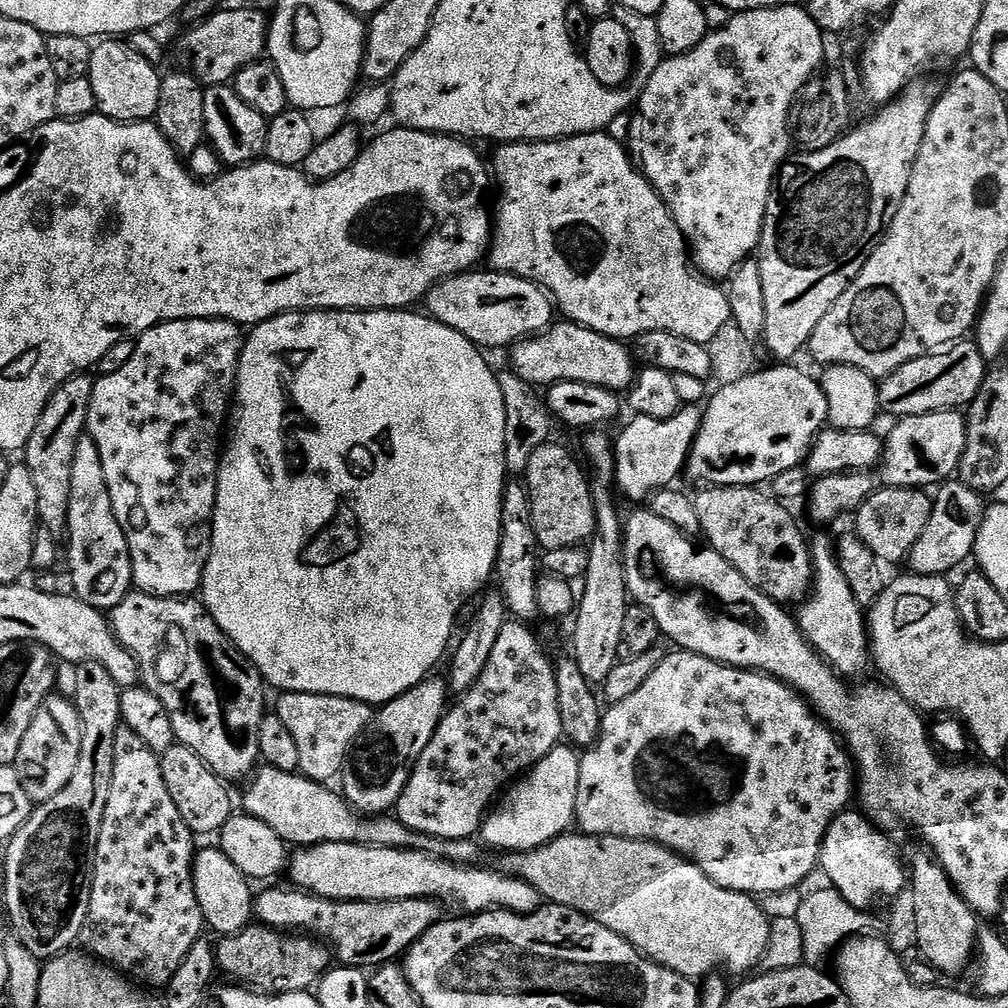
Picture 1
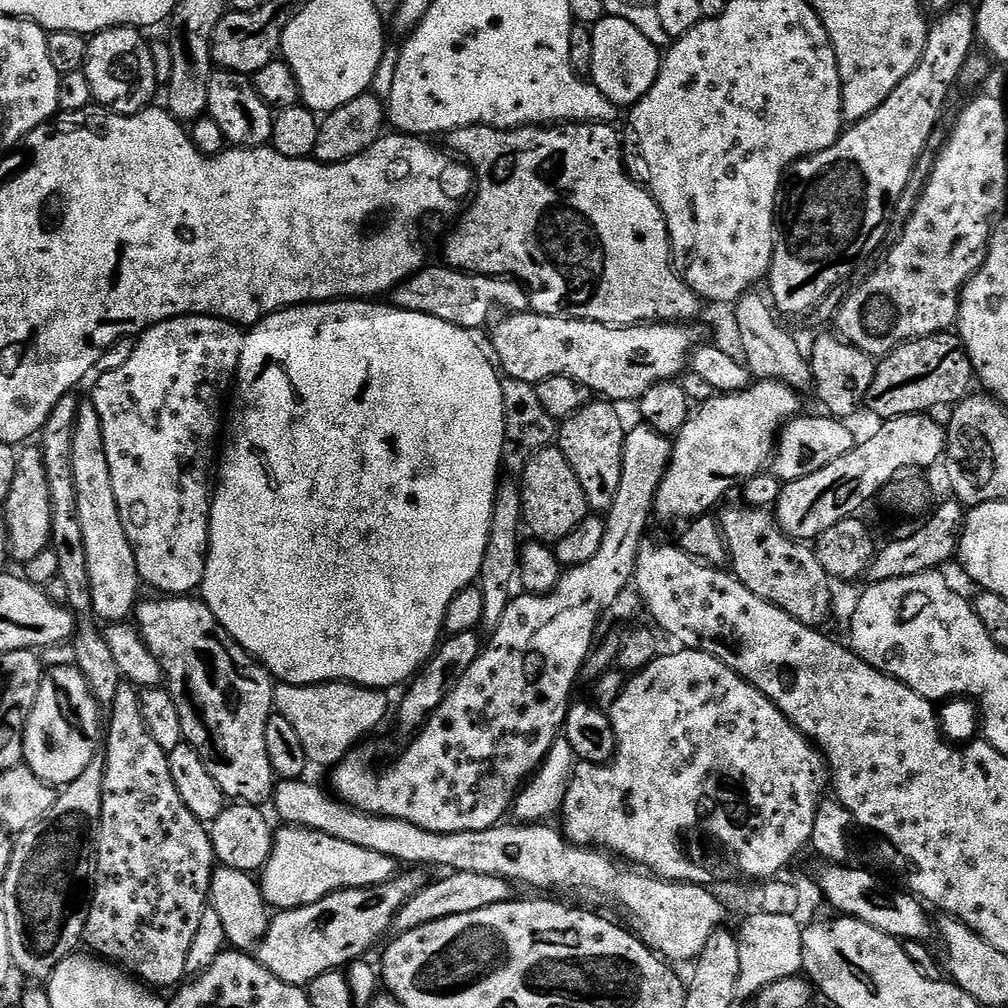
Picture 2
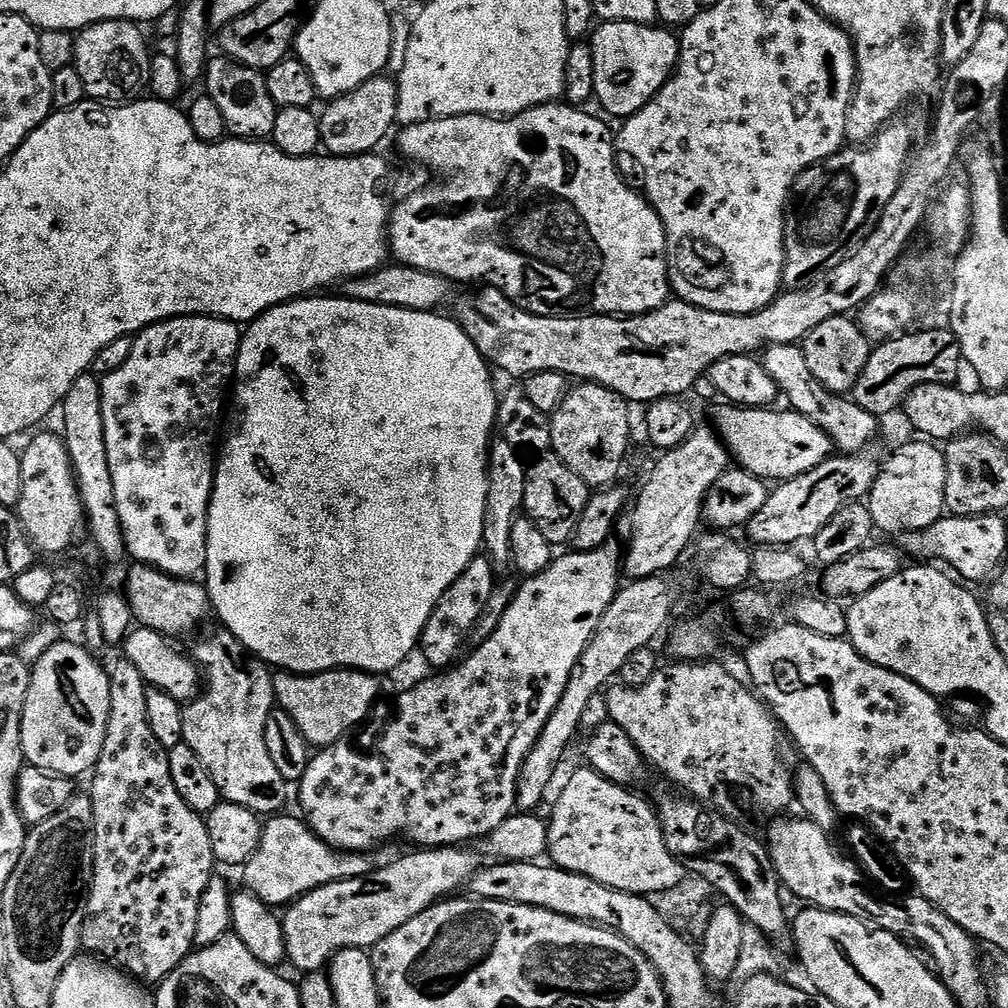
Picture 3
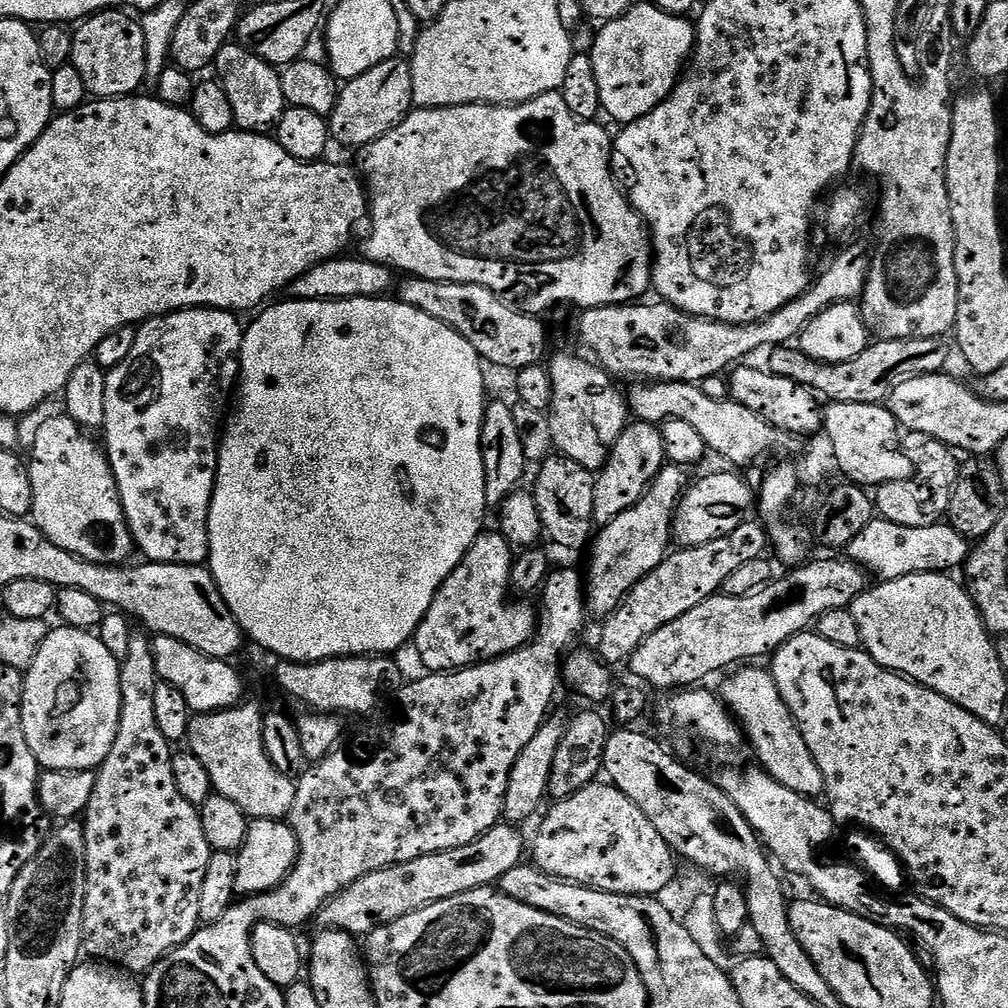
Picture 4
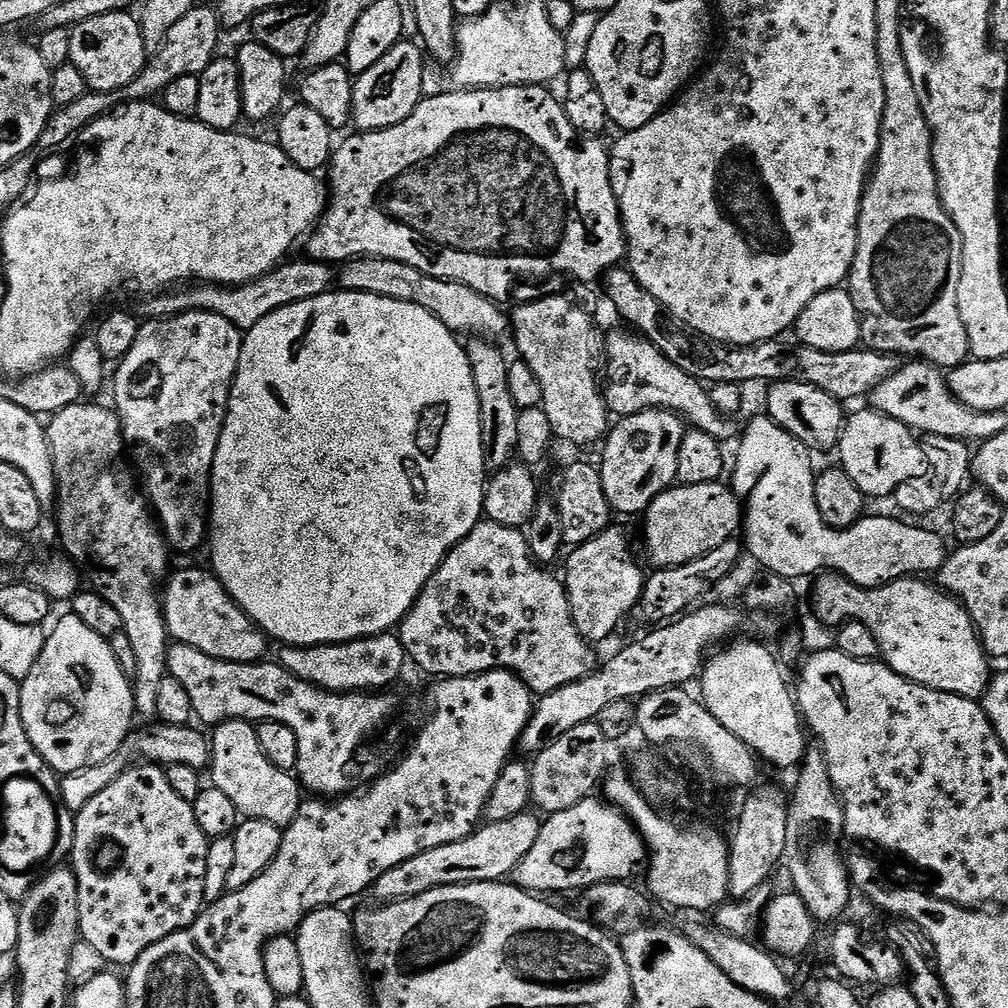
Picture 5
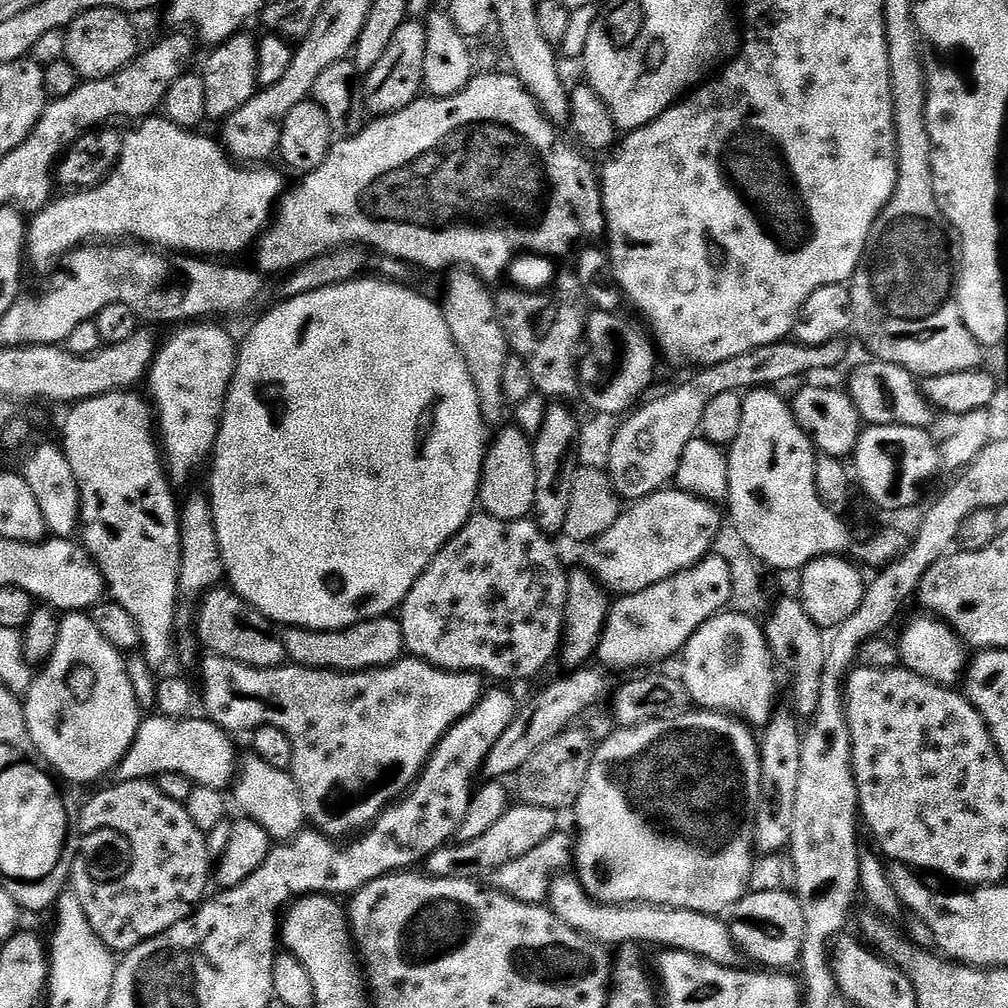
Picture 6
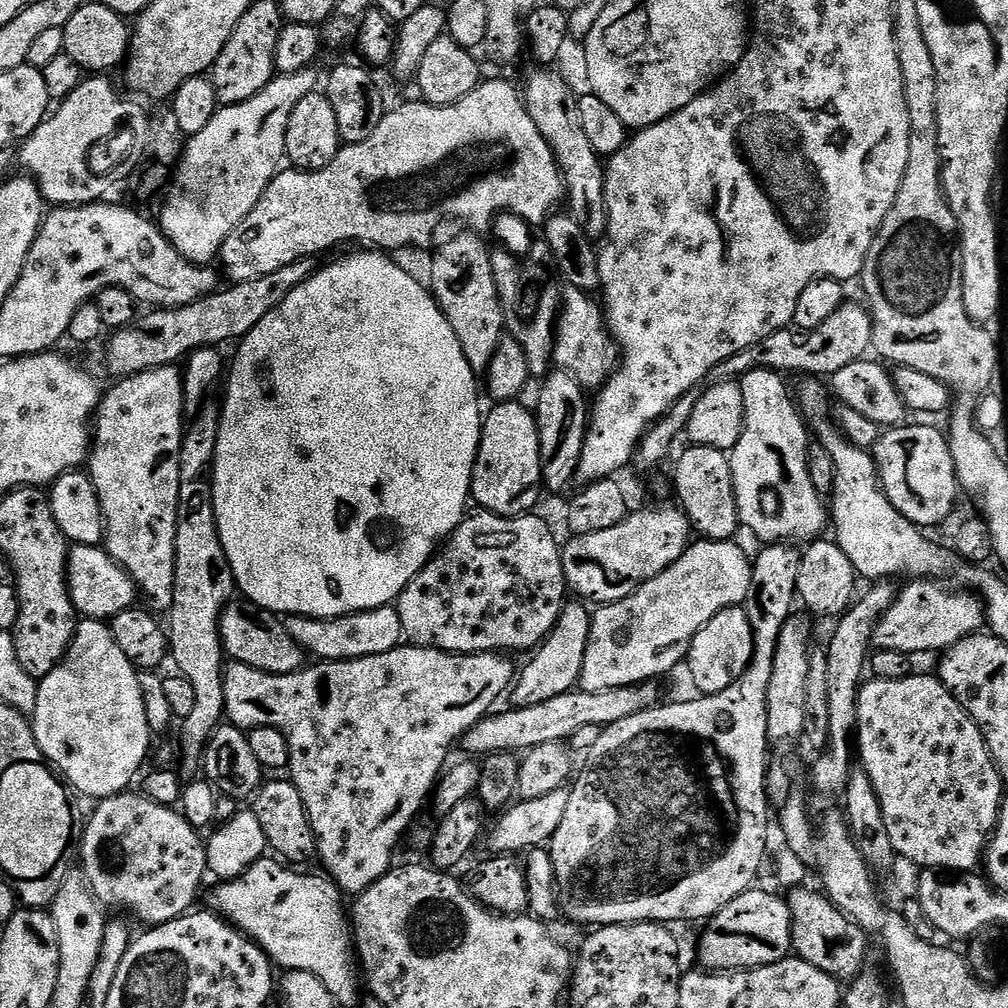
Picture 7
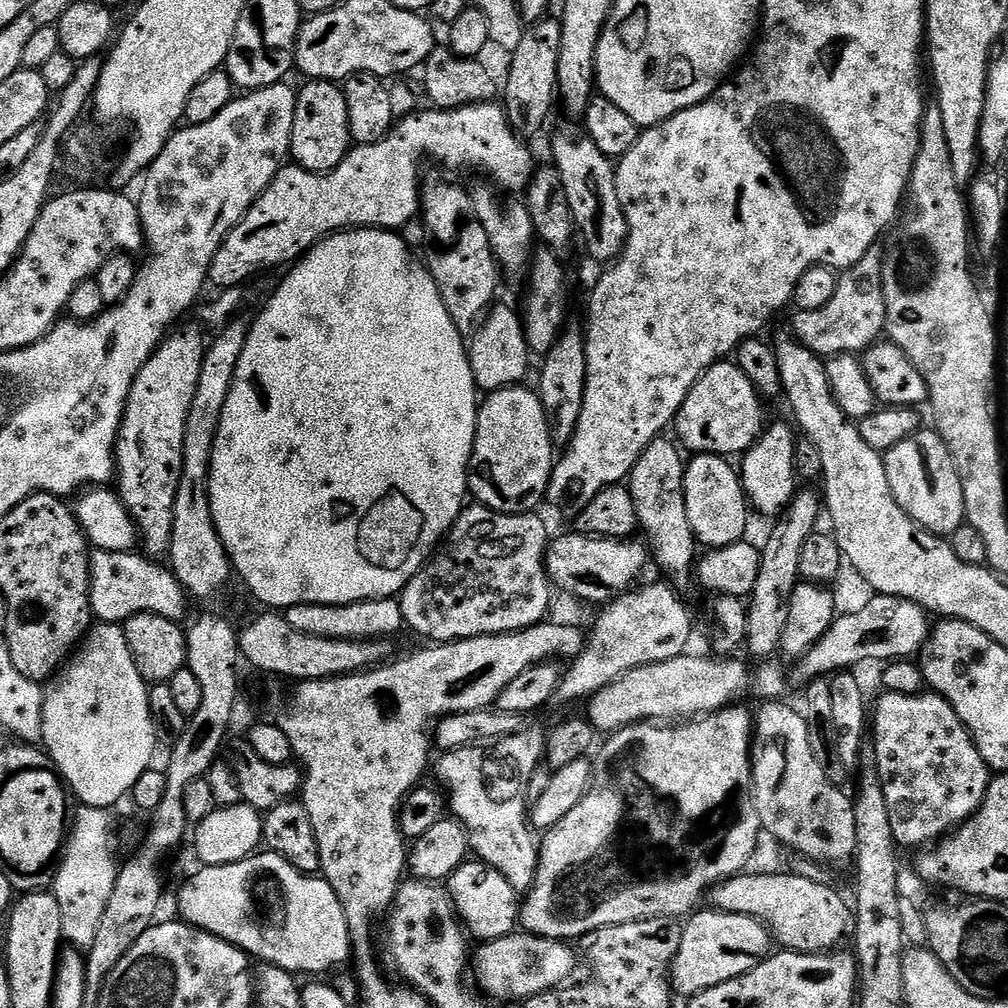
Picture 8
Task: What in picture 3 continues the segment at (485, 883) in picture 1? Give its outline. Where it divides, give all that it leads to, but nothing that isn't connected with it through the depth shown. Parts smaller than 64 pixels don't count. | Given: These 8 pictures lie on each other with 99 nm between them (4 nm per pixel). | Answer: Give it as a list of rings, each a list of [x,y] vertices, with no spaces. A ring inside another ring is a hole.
[[[277,814],[263,821],[258,850],[254,850],[242,868],[244,880],[248,883],[245,884],[247,891],[254,893],[263,904],[288,906],[315,888],[339,880],[353,880],[356,876],[367,876],[373,871],[374,864],[368,861],[367,855],[337,852],[317,838],[299,815],[288,815]]]

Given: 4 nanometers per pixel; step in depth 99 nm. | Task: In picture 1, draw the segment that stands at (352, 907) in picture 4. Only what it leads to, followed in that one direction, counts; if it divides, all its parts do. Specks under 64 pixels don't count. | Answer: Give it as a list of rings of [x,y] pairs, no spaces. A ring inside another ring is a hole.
[[[249,926],[235,936],[223,937],[215,945],[215,952],[221,973],[237,976],[237,981],[265,994],[309,991],[334,960],[327,943],[308,934],[289,934],[267,926]]]

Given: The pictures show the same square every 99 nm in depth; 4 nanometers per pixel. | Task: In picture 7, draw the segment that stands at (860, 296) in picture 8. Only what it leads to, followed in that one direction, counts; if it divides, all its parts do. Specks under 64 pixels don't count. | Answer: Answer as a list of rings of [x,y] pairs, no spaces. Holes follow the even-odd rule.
[[[844,303],[838,310],[834,310],[830,318],[826,318],[826,322],[822,322],[822,326],[805,336],[788,328],[779,328],[752,348],[726,358],[726,362],[714,369],[715,379],[736,382],[756,367],[769,368],[781,374],[804,372],[800,374],[810,378],[831,378],[838,370],[842,370],[842,366],[850,366],[850,362],[861,359],[867,353],[864,351],[872,348],[872,314],[863,303],[860,304]]]

